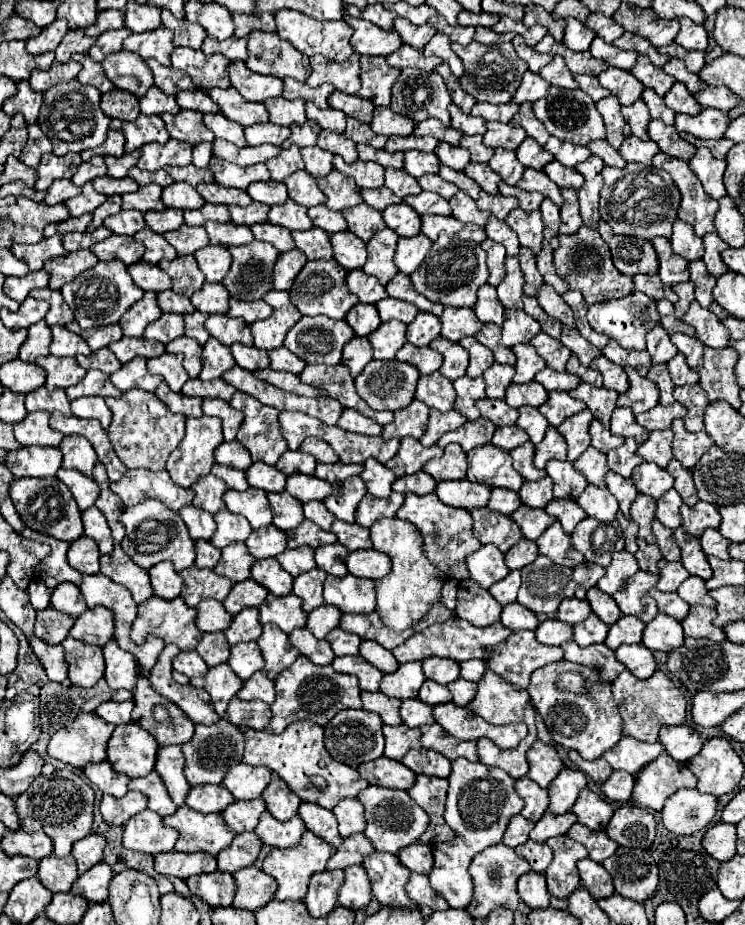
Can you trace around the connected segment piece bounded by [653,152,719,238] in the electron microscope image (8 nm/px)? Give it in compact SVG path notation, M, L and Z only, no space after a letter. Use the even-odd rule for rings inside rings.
M659 152L653 156L653 168L665 170L677 184L681 192L679 220L691 224L699 238L703 238L707 232L715 232L713 218L719 204L703 190L697 176L689 170L689 164L685 160L677 160Z

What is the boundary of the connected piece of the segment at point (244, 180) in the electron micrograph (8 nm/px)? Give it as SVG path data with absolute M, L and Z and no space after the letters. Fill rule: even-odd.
M213 156L213 160L209 162L209 168L215 176L215 182L227 188L247 190L247 186L253 182L269 180L269 170L265 164L253 164L253 166L243 168L243 166L237 166L237 164L231 164L231 162L225 162Z

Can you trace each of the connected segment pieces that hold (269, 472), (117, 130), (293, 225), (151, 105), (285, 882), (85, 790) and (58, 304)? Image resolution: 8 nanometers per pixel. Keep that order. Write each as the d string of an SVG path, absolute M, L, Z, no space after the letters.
M253 462L251 468L245 472L245 476L253 488L259 488L265 492L283 492L285 490L287 476L283 472L279 472L275 466Z
M113 120L107 132L107 140L99 148L81 152L81 158L89 162L93 156L123 156L123 146L125 146L125 136L121 130L121 120Z
M291 198L281 206L271 206L269 222L283 226L287 230L309 230L309 228L313 228L311 218L307 216L307 208L293 202Z
M151 86L149 92L145 96L139 98L139 104L141 104L141 112L145 116L153 116L153 114L163 114L163 112L171 112L171 114L177 114L181 108L177 106L175 102L175 96L167 96L163 94L157 86Z
M305 832L301 842L289 850L287 848L285 850L273 850L263 862L263 872L273 876L279 884L275 898L277 900L303 900L311 874L323 872L327 860L333 856L333 852L335 852L335 848L331 844L327 844L323 838L315 836L313 832Z
M55 770L49 776L39 776L29 790L25 790L17 800L15 808L19 814L21 830L23 832L39 832L43 830L51 840L53 840L53 856L65 858L71 854L71 846L75 840L81 840L91 832L93 824L93 800L95 792L93 788L85 782L85 778L71 770Z
M43 288L43 290L33 290L31 292L33 298L39 298L39 300L47 300L49 302L49 312L45 316L47 324L49 326L55 326L55 324L69 324L73 320L73 310L65 304L63 296L59 290L51 290L51 288Z

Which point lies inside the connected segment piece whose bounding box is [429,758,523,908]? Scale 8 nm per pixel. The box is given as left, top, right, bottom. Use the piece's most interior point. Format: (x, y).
(481, 800)

